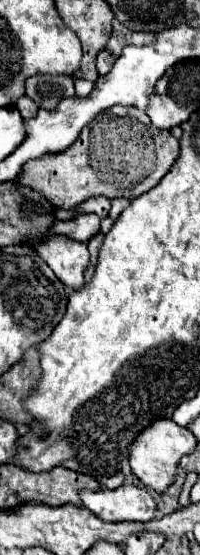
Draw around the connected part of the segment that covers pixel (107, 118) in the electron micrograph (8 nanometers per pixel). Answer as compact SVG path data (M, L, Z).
M116 105L88 123L70 149L28 161L16 177L16 185L42 193L58 209L72 209L96 195L136 199L170 171L178 151L178 139L174 139L170 131L154 127L136 107Z

